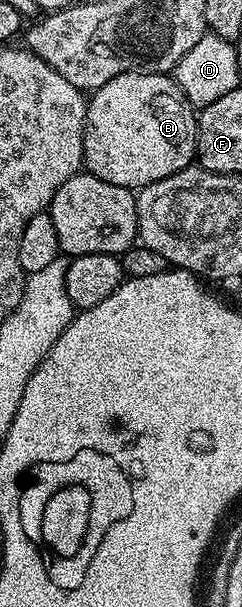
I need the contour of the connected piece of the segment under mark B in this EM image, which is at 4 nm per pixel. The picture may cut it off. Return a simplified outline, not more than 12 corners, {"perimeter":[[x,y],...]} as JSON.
{"perimeter":[[115,75],[85,106],[84,168],[141,190],[190,168],[172,76]]}

